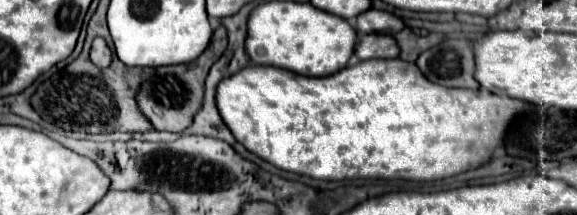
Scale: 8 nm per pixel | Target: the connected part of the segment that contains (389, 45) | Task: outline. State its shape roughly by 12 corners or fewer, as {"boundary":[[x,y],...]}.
{"boundary":[[360,34],[356,56],[398,58],[390,34]]}

